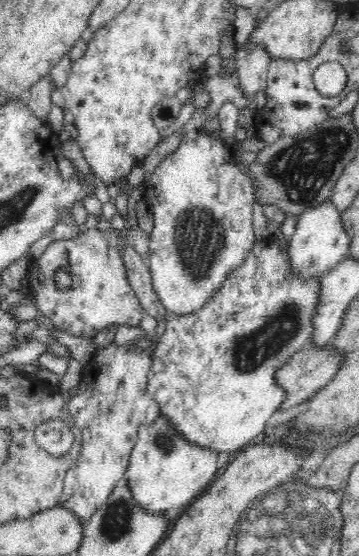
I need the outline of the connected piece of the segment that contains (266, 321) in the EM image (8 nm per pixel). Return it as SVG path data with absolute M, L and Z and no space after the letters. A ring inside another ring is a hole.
M275 235L263 236L256 239L255 244L247 254L246 260L239 268L230 272L226 280L221 284L219 291L207 302L201 310L187 315L175 315L175 318L165 320L165 332L158 340L152 352L152 365L147 380L147 390L155 403L160 407L160 412L167 420L171 421L172 428L181 432L181 435L191 441L191 444L199 448L213 449L217 453L241 451L255 438L265 431L267 423L275 411L281 409L283 400L286 399L286 390L276 384L274 379L276 370L282 367L299 349L302 349L307 343L311 342L314 331L313 315L316 313L318 300L320 297L321 276L300 276L291 275L290 256L288 252L288 241L281 245Z

